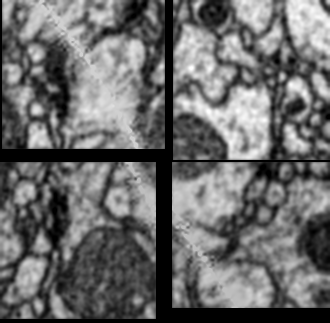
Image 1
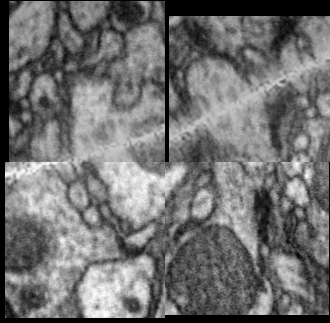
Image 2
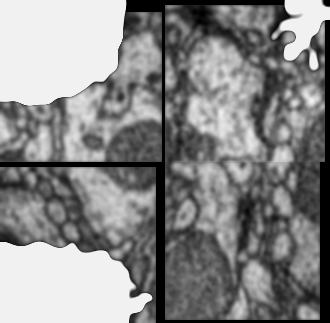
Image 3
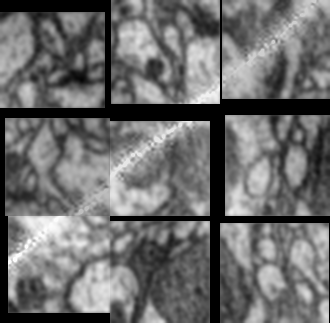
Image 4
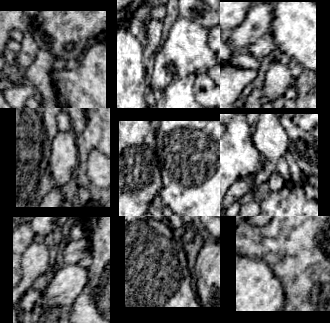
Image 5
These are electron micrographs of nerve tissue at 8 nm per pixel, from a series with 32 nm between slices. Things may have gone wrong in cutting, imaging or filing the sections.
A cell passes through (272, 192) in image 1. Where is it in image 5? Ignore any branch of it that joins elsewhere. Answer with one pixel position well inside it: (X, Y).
(248, 212)

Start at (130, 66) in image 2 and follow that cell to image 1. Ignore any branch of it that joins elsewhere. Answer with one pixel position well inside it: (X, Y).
(192, 58)

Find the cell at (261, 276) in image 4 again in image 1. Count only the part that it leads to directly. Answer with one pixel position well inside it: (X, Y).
(29, 272)

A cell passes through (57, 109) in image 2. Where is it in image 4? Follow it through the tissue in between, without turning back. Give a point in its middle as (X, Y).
(28, 91)

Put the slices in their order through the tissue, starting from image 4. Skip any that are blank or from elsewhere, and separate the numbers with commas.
4, 5, 3, 2, 1

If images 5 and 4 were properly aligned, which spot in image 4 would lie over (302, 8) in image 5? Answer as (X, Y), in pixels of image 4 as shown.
(13, 23)

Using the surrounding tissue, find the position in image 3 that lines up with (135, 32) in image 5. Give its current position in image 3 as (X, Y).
(195, 36)

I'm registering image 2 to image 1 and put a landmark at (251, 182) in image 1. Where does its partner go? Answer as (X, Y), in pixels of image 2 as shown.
(103, 182)

